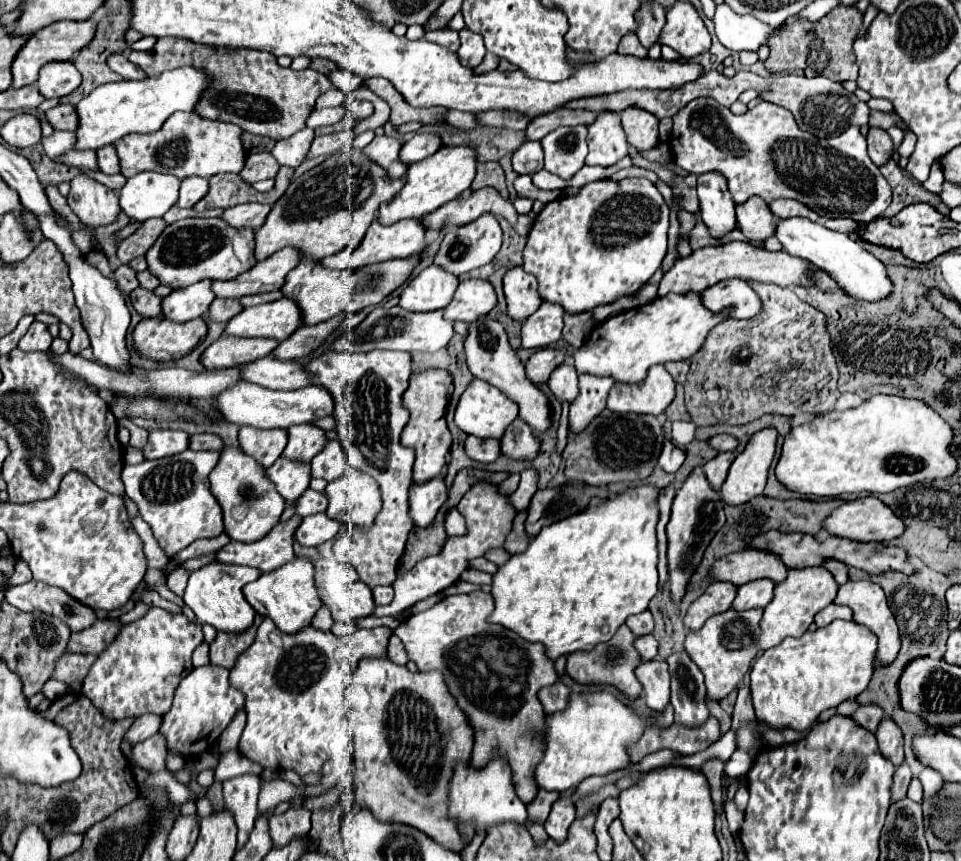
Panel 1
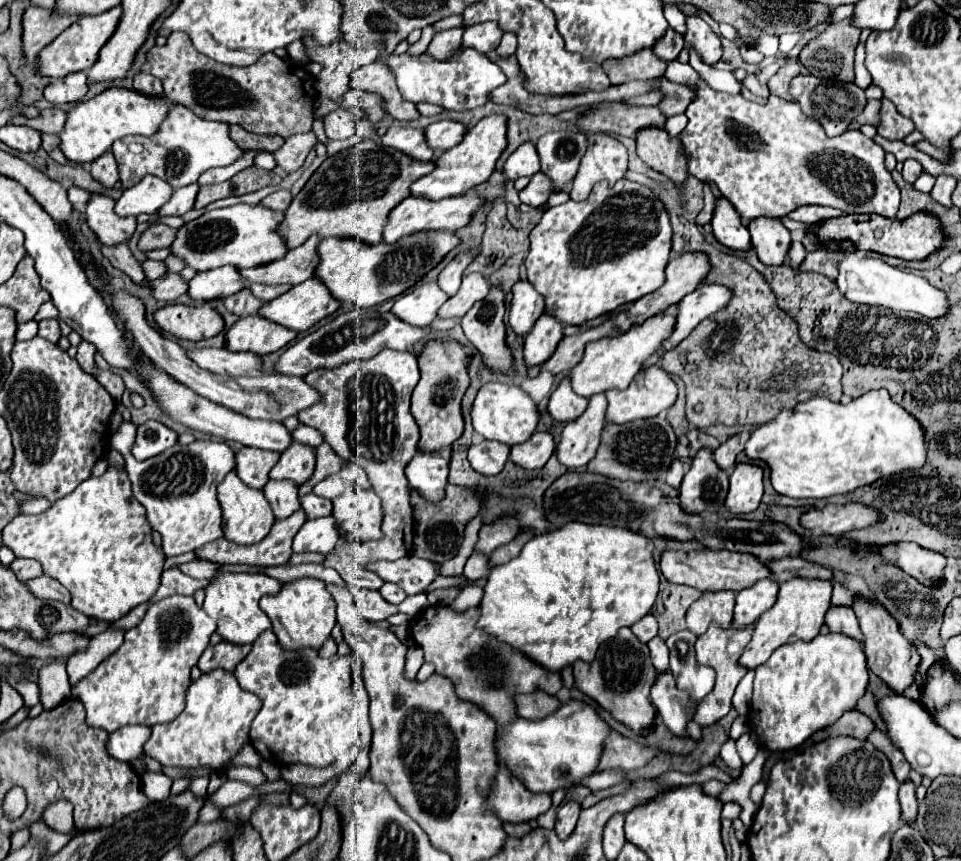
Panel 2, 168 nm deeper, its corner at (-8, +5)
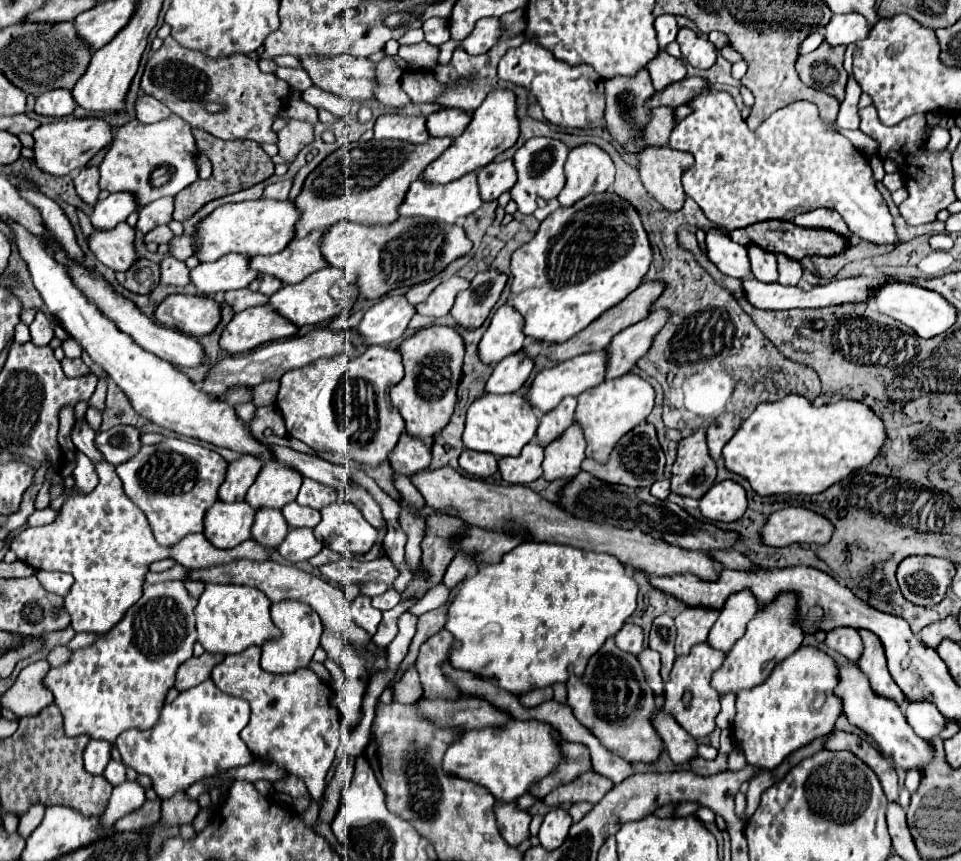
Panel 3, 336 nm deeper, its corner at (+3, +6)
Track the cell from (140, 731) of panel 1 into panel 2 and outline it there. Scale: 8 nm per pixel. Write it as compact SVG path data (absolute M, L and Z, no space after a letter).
M121 727L109 735L107 751L115 759L131 763L143 755L143 743L149 739L149 735L151 727Z

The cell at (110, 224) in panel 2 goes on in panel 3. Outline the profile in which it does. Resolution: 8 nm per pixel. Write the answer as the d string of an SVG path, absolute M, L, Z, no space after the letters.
M120 222L114 230L108 232L94 230L90 238L90 250L104 266L116 272L124 272L140 258L134 248L134 236L134 228L130 228L126 222Z

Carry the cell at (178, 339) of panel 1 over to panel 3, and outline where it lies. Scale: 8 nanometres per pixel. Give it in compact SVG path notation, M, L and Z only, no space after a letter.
M170 294L156 310L160 324L190 332L190 336L204 336L214 332L220 322L220 304L214 298L198 294Z

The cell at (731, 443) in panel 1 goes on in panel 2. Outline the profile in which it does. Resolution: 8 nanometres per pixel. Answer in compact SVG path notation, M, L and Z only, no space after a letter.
M875 389L849 401L847 405L815 397L799 403L793 411L781 411L773 421L757 427L751 433L745 445L745 453L753 461L761 459L769 465L771 483L777 493L789 497L823 499L839 493L851 493L863 485L871 485L873 481L891 477L895 473L921 469L927 463L927 433L915 415L891 399L889 391Z

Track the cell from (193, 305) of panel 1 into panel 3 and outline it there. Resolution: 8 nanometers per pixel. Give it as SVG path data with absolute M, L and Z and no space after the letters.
M228 254L216 262L200 262L190 272L192 284L204 296L246 288L258 276L256 270L248 270L248 260L244 254Z

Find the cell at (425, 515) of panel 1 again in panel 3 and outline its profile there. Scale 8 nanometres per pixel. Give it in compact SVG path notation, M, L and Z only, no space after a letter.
M402 432L392 454L388 454L388 462L394 472L404 474L404 476L412 476L412 474L428 468L430 444L420 438L410 438L406 432Z

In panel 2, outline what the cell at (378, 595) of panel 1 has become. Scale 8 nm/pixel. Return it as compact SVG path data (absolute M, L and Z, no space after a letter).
M383 583L383 587L379 589L379 593L383 595L383 599L385 601L389 601L389 603L401 603L407 595L403 593L403 589L399 587L399 585L393 585L393 583Z

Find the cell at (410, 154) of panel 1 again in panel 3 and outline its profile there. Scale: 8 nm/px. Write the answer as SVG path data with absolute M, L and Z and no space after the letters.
M440 108L438 112L428 116L426 126L428 126L430 136L434 136L434 138L442 138L442 136L456 138L466 130L470 120L472 120L472 114L466 110Z

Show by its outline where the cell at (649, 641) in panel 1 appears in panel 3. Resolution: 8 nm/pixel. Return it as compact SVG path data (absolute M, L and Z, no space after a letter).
M646 648L642 650L640 654L640 664L644 668L644 674L646 674L646 682L650 684L650 688L654 690L656 696L664 694L664 682L660 678L660 654L656 654L654 650Z

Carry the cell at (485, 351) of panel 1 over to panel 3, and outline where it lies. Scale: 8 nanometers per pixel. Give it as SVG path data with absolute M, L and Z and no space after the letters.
M488 268L476 274L470 286L456 296L456 302L452 308L454 320L468 330L478 328L488 318L494 304L498 302L506 286L506 280L508 276L494 268Z

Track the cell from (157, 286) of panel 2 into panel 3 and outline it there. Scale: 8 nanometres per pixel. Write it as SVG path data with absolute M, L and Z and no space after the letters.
M170 256L170 258L162 260L160 268L162 268L162 278L160 278L162 284L172 284L172 286L190 284L190 270L186 268L184 262Z

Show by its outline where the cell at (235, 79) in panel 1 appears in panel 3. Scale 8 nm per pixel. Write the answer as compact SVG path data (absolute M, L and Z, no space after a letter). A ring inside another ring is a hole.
M168 36L146 64L142 90L144 94L152 94L164 102L192 128L204 128L216 138L248 138L254 142L276 144L276 134L270 126L276 112L286 102L290 86L284 80L278 80L274 74L260 72L258 62L244 54L232 54L232 58L208 58L206 54L184 50L184 46ZM208 102L220 102L226 106L226 110L222 114L208 114L204 110Z

